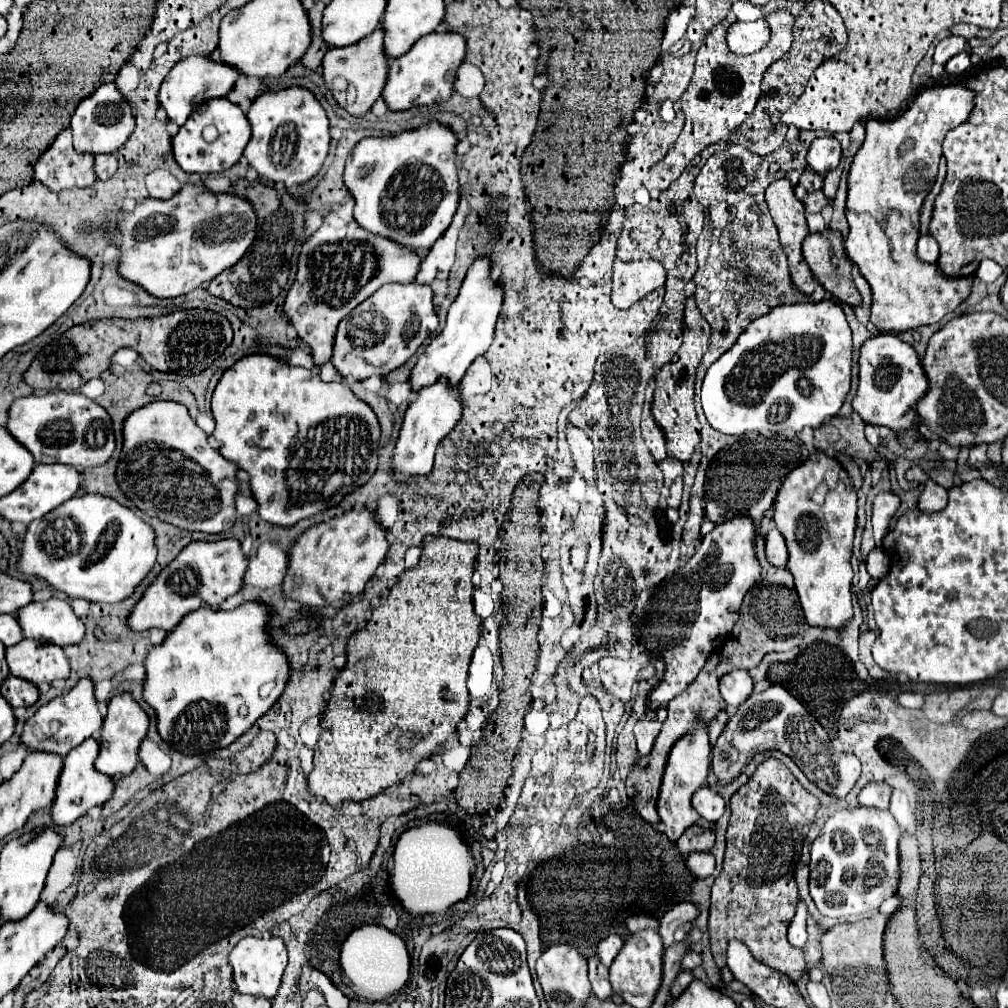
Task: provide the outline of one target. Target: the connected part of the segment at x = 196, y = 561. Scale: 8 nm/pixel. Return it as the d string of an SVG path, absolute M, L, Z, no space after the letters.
M230 537L216 543L190 543L182 549L170 567L166 567L158 579L146 589L144 597L134 607L128 625L134 631L146 631L152 627L172 631L182 617L200 607L214 607L236 595L242 589L244 573L248 569L248 557L242 553L240 541Z

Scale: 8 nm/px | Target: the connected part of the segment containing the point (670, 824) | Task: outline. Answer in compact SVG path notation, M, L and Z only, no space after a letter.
M702 717L698 719L698 723L694 725L694 729L690 733L686 733L686 737L680 737L672 751L670 757L666 761L666 769L664 769L664 777L662 777L662 787L660 787L660 795L656 801L656 809L658 809L658 817L666 827L666 835L670 841L678 841L680 835L692 827L694 823L698 823L698 813L692 807L692 795L696 789L700 789L706 783L708 777L708 767L710 767L710 741L708 741L708 727L702 721Z

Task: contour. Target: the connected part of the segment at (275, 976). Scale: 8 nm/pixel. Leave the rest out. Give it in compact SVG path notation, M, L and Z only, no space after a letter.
M244 937L230 953L230 965L234 969L234 985L238 993L244 995L264 995L272 999L282 983L282 975L286 969L286 945L280 937L258 939L258 937Z

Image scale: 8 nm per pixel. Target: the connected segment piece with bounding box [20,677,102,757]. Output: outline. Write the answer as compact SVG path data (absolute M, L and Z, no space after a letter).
M84 677L78 681L66 695L52 699L50 703L42 705L24 725L22 733L22 745L26 745L32 751L46 751L46 753L58 753L68 755L74 747L78 747L88 737L98 737L102 729L102 713L100 705L94 695L94 683Z

